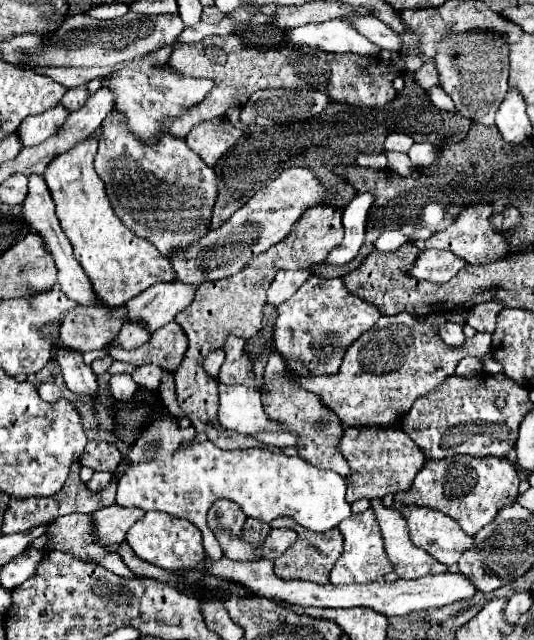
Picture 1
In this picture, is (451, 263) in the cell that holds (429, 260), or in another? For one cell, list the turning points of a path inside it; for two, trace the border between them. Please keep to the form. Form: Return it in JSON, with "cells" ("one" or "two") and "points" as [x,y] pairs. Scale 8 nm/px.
{"cells":"one","points":[[440,263]]}

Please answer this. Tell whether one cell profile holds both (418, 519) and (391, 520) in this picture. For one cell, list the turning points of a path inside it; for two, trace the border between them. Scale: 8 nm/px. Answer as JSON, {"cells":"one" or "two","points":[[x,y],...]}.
{"cells":"two","points":[[383,498],[383,503],[387,507],[399,510],[400,514],[403,514],[403,517],[407,520],[411,541],[417,547],[422,547],[432,557]]}

